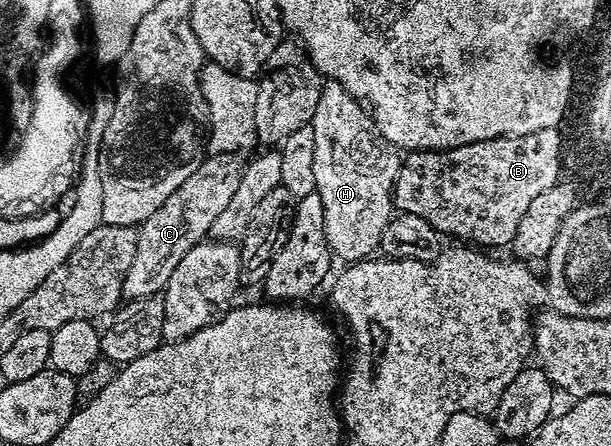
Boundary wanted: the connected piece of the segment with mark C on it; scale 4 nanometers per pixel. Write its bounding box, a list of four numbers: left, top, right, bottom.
[124,154,241,300]

